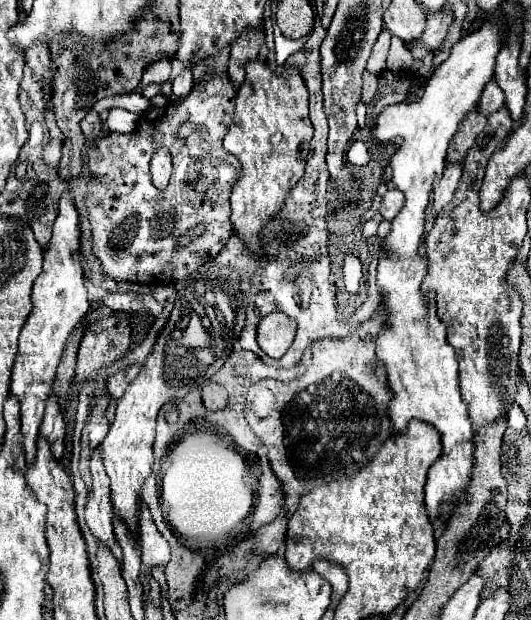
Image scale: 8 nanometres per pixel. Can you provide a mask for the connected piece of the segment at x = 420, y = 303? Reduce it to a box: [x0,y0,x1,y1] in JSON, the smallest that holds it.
[376,22,502,526]

